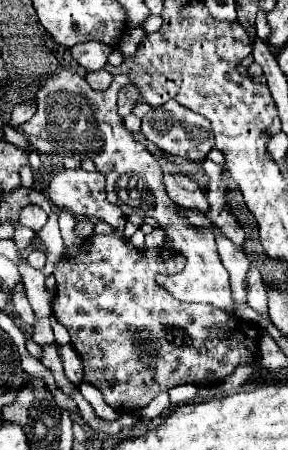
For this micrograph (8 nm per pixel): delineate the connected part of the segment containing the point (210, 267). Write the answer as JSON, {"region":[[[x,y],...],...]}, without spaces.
{"region":[[[58,69],[46,79],[38,79],[32,91],[36,95],[38,109],[46,109],[46,129],[24,129],[24,133],[38,153],[54,153],[72,157],[76,161],[90,159],[98,171],[104,171],[108,201],[118,205],[126,217],[148,215],[156,219],[156,223],[164,229],[172,249],[182,253],[188,261],[184,271],[178,275],[157,275],[156,281],[160,286],[168,289],[180,301],[212,303],[228,313],[234,313],[228,271],[218,257],[212,231],[206,227],[190,225],[178,205],[170,201],[162,181],[164,171],[160,161],[132,137],[132,133],[124,127],[124,119],[116,113],[116,95],[126,85],[126,79],[126,75],[114,77],[106,91],[94,91],[84,77],[70,69]]]}

